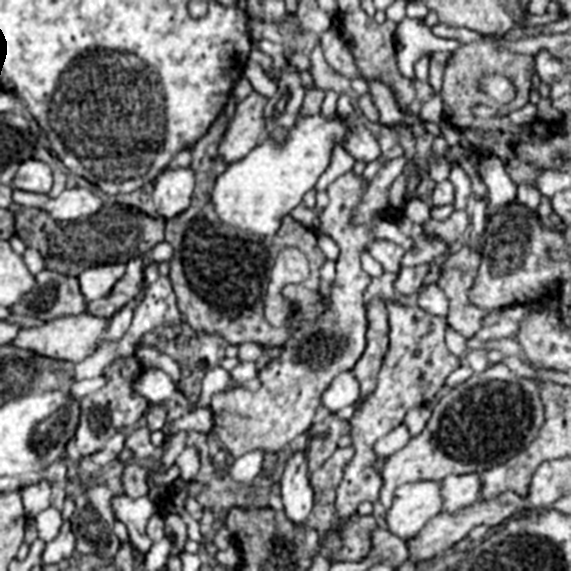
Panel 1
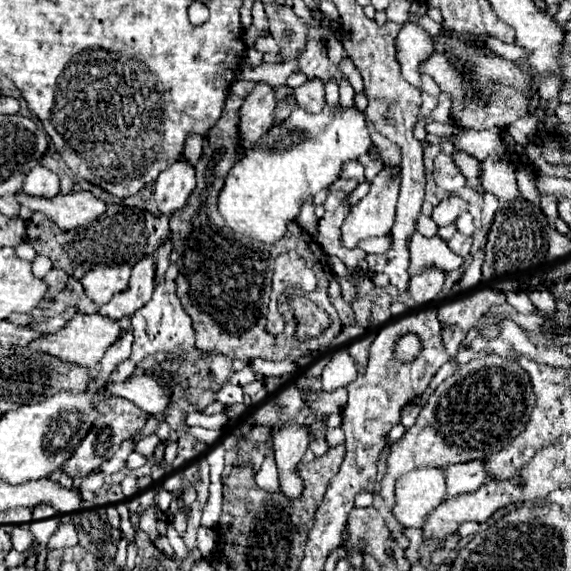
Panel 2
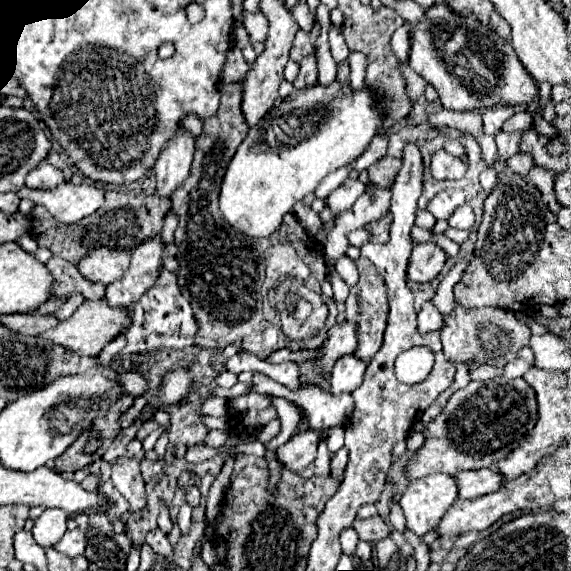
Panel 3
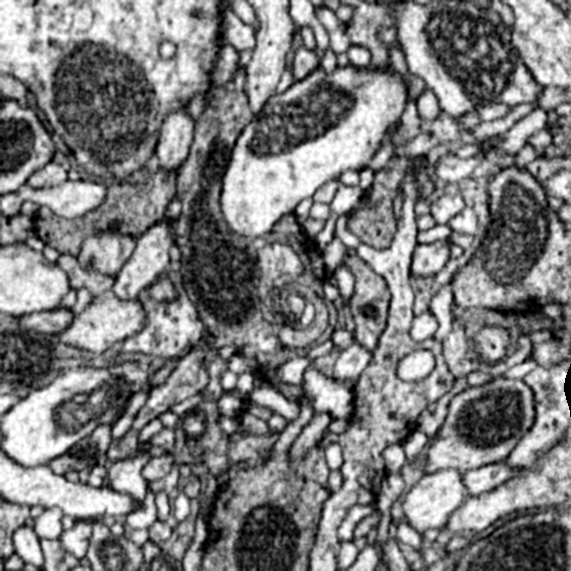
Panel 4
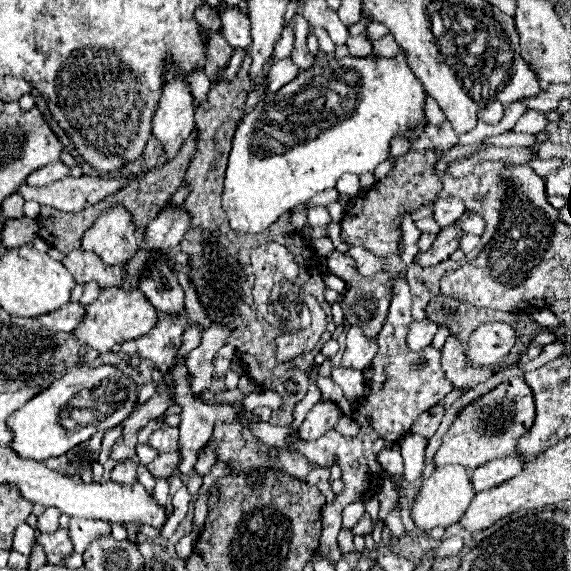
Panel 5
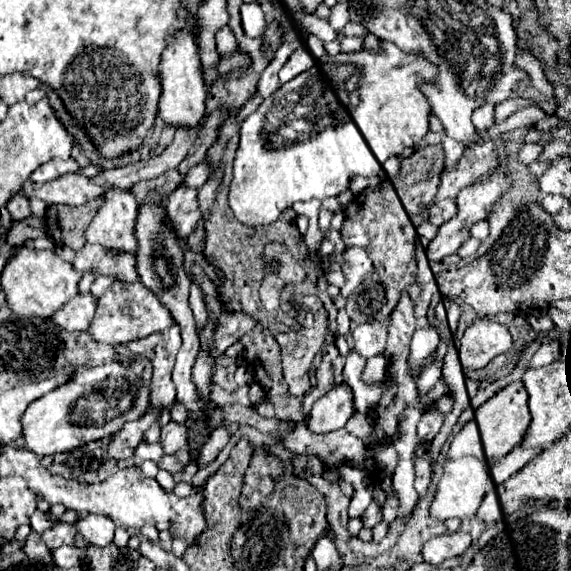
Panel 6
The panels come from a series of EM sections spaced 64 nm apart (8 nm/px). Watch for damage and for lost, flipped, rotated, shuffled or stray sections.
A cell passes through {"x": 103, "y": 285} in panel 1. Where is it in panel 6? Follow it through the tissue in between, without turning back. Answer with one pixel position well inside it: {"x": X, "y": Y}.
{"x": 115, "y": 226}

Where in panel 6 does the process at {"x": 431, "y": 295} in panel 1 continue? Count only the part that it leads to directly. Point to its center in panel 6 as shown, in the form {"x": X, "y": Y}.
{"x": 426, "y": 341}

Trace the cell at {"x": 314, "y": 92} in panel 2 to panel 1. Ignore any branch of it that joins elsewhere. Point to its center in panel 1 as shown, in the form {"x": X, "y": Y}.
{"x": 315, "y": 98}

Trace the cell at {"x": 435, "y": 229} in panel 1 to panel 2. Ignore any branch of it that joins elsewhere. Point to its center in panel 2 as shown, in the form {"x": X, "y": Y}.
{"x": 461, "y": 244}

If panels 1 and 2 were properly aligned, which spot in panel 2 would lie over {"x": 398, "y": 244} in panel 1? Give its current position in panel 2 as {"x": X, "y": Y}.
{"x": 404, "y": 256}

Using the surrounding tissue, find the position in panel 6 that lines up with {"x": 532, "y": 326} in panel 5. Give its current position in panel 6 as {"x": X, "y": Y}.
{"x": 528, "y": 328}

